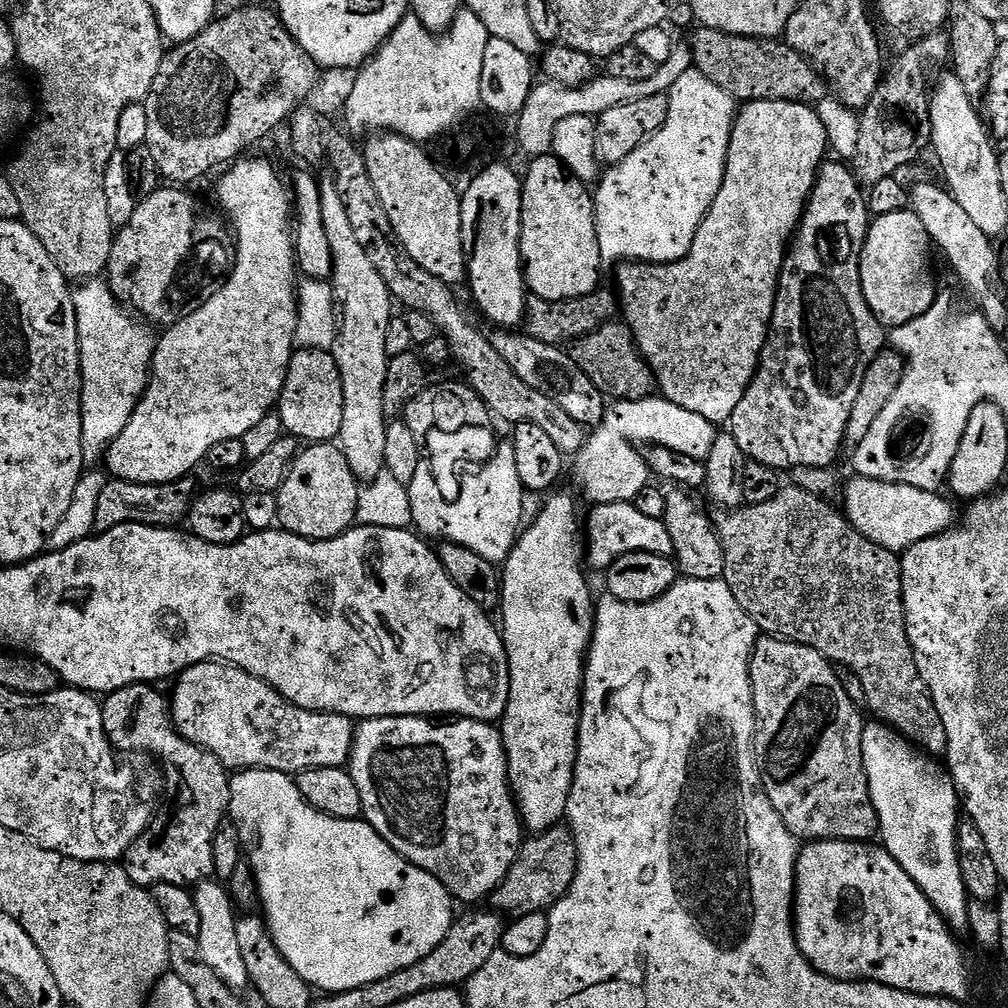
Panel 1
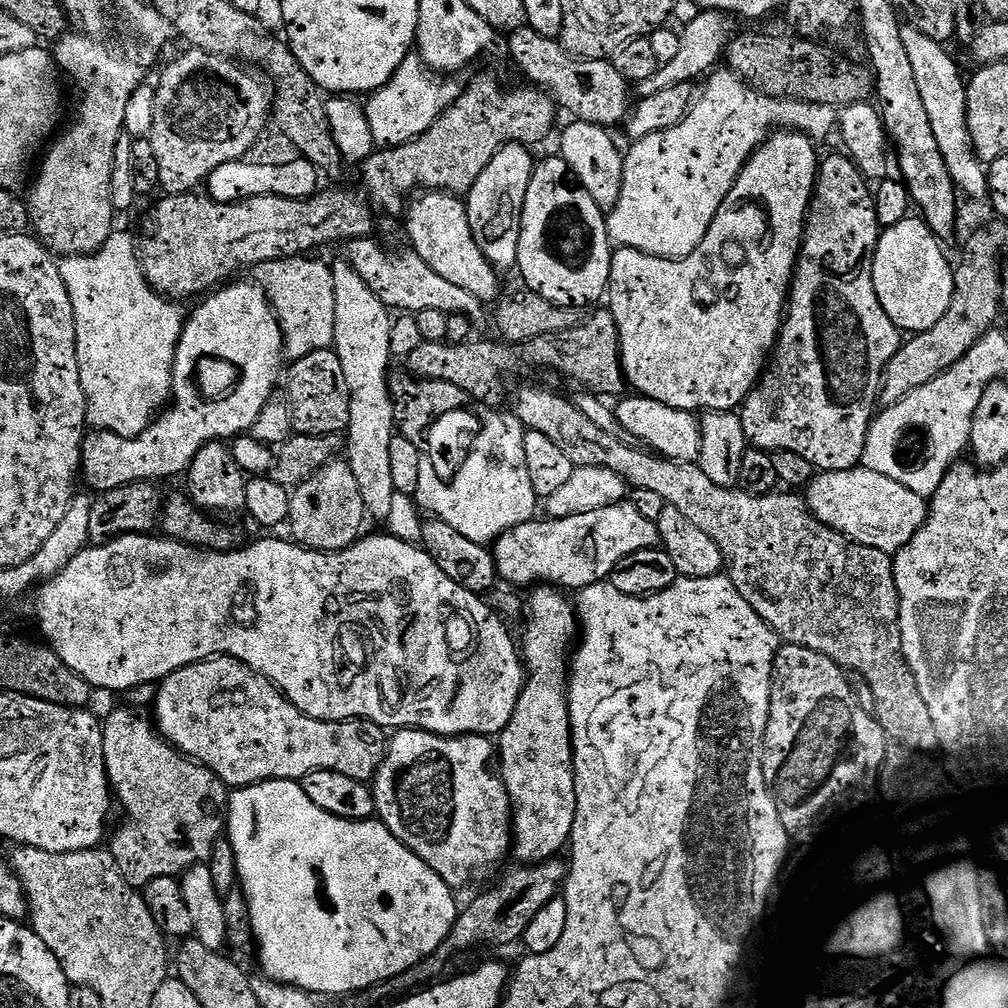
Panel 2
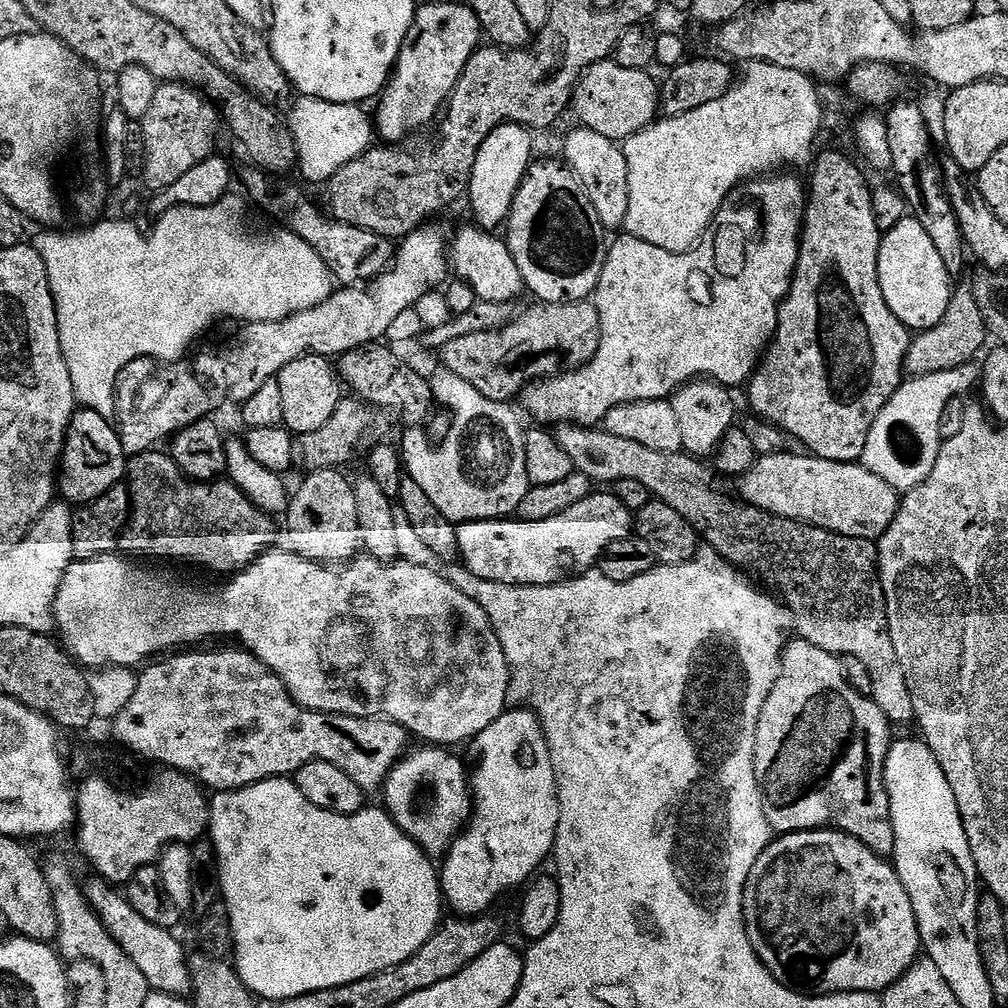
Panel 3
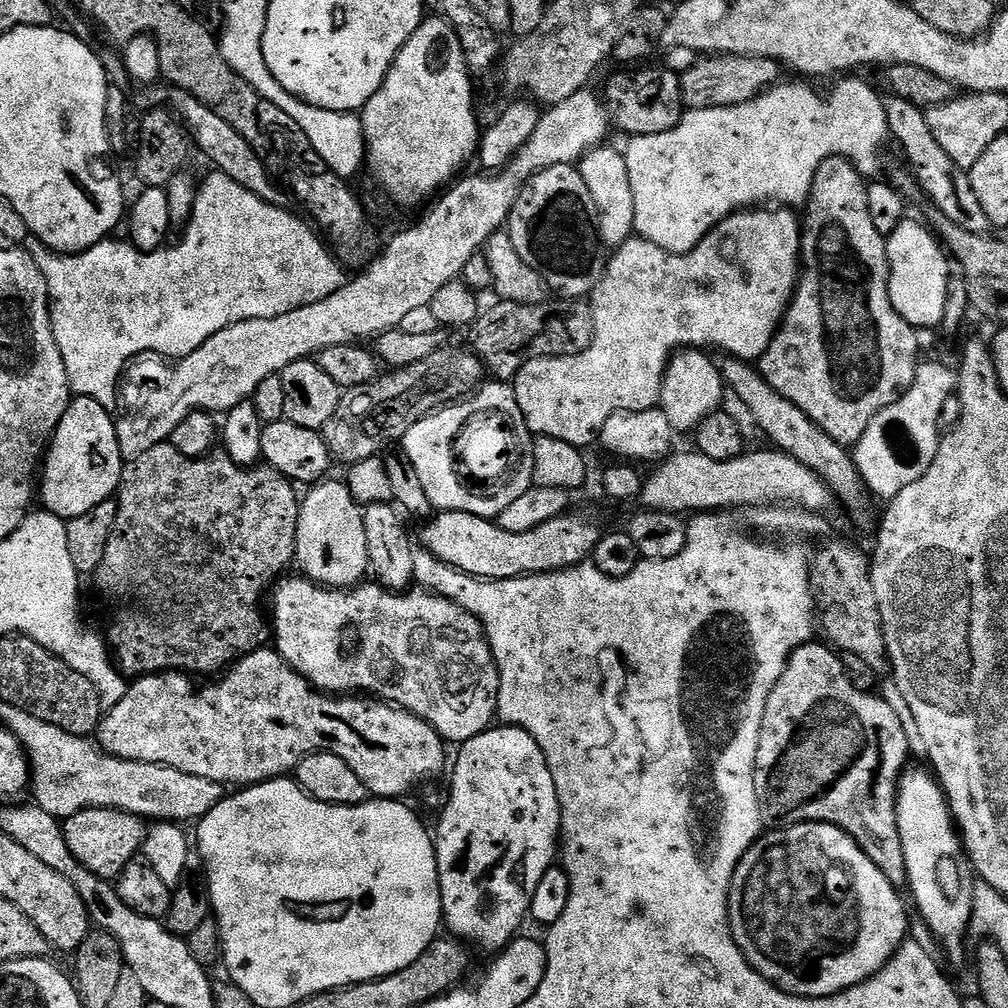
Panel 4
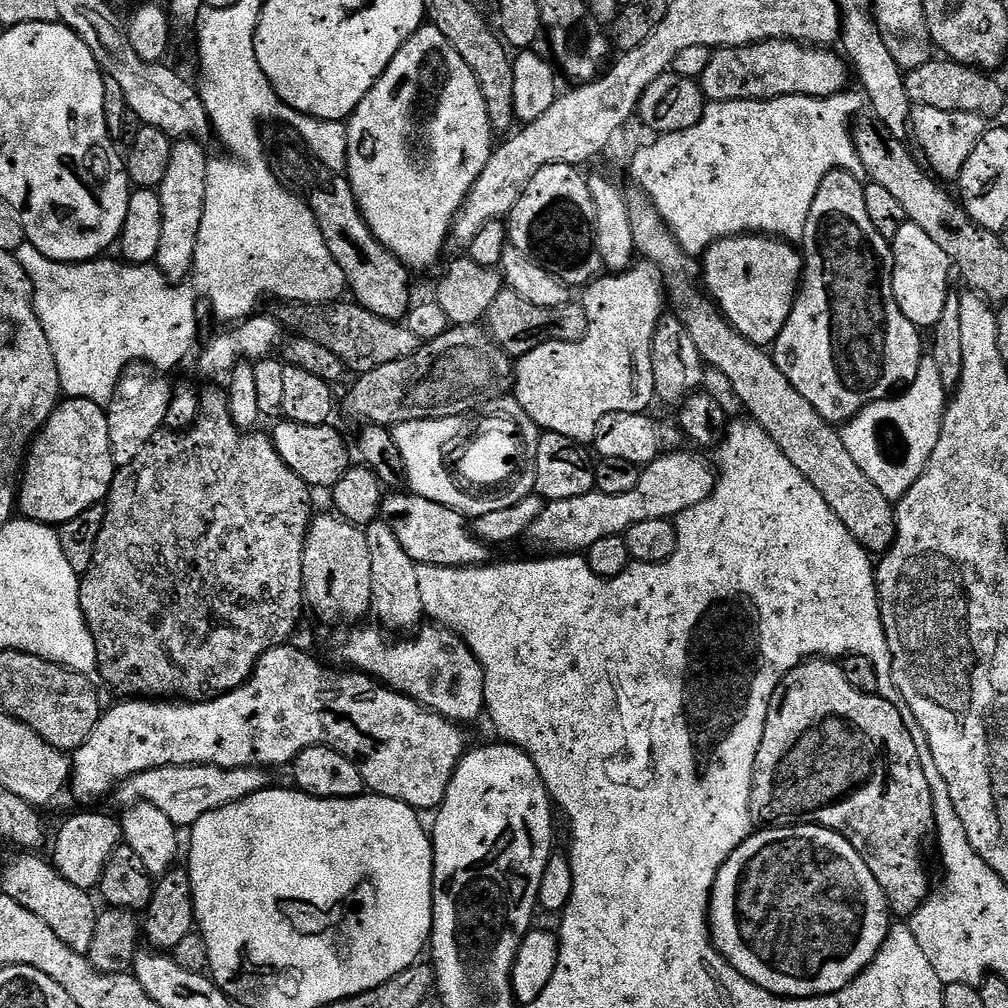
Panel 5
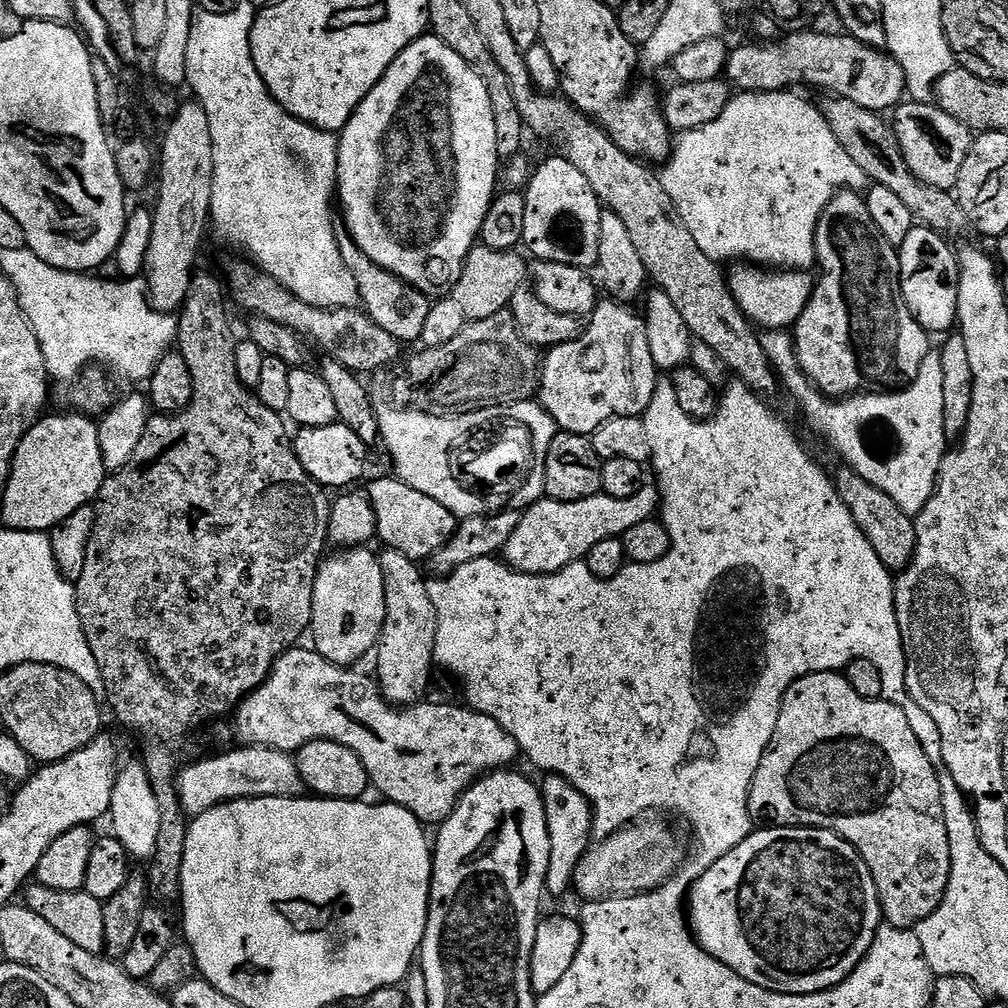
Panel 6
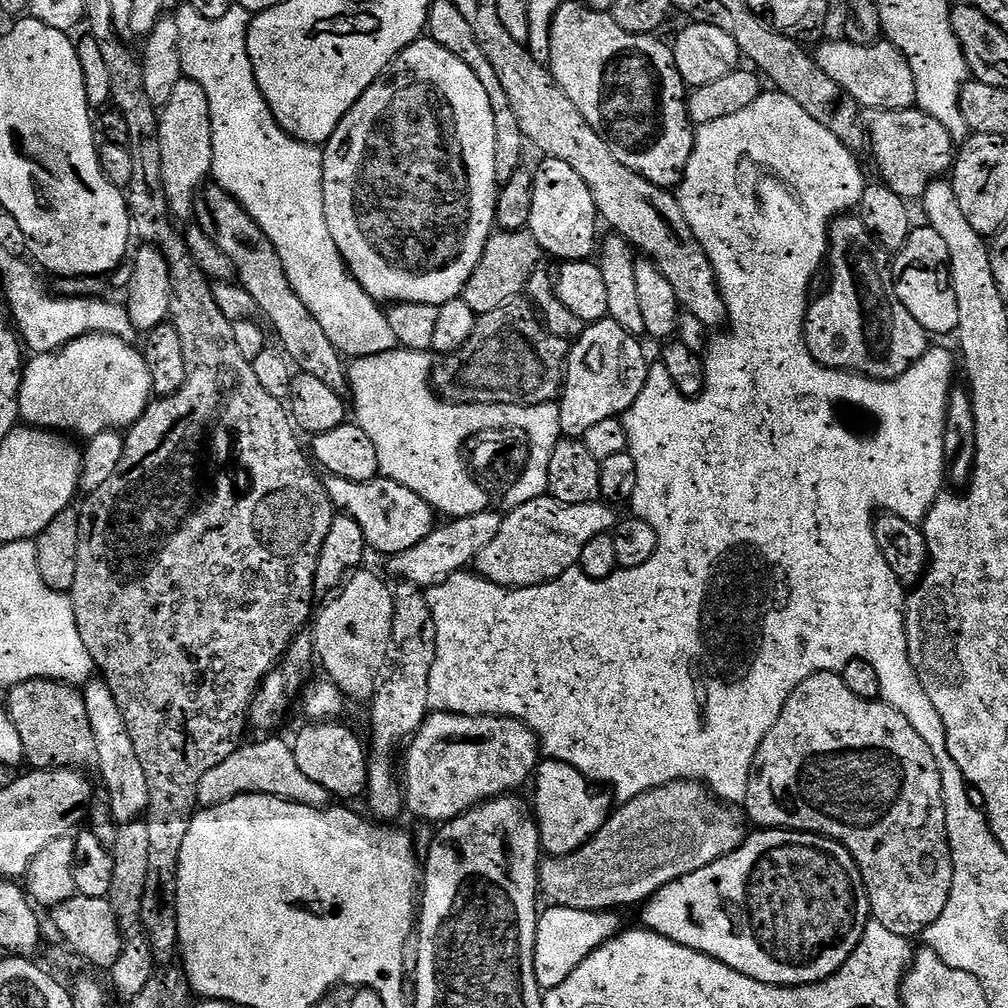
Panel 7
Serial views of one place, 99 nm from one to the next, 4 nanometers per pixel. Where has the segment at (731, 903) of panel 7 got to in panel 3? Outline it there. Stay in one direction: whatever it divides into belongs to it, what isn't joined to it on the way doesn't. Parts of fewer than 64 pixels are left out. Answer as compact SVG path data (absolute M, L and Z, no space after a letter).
M835 830L786 832L777 835L758 858L748 879L744 891L744 921L758 958L772 971L774 978L778 978L778 982L782 982L787 988L797 989L804 994L833 996L835 992L883 992L912 969L912 965L922 952L918 922L914 918L914 906L910 906L910 894L906 894L906 886L902 886L895 867L885 857L870 850L858 838Z

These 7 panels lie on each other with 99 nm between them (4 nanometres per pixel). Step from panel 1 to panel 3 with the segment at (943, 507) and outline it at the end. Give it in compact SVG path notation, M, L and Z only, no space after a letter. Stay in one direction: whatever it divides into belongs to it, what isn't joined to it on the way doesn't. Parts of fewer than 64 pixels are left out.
M795 451L783 452L777 456L761 456L752 469L739 481L740 492L745 504L753 504L772 516L796 520L799 524L809 524L827 532L850 538L879 541L900 513L901 493L889 486L882 477L874 474L863 463L843 464L830 462L811 454L796 456Z

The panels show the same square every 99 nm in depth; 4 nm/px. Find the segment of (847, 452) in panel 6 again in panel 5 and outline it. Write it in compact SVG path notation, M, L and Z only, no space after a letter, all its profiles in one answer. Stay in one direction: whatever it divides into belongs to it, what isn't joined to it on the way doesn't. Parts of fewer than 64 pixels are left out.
M925 358L920 361L918 378L913 384L908 385L903 394L880 400L877 404L869 404L863 412L859 412L853 420L843 425L842 435L846 450L850 450L854 462L862 466L863 472L880 487L882 494L886 494L888 500L899 502L926 470L930 462L930 454L934 454L934 446L938 446L940 427L944 424L946 411L944 395L946 389L942 382L942 374L938 374L938 366L934 366L931 358Z

